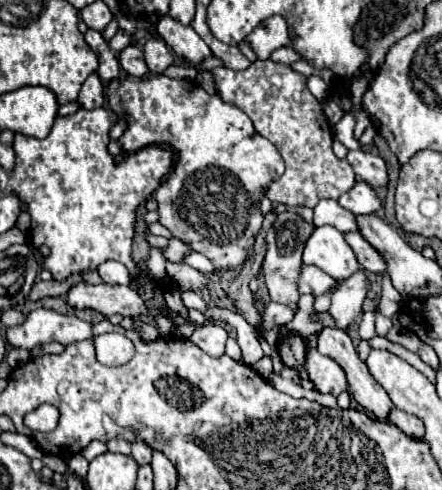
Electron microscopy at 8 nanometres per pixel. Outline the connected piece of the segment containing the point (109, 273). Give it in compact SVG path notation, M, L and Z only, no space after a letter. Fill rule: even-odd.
M103 261L99 267L97 267L101 279L105 283L119 283L119 285L127 285L131 281L131 275L127 271L125 265L121 265L119 261Z

